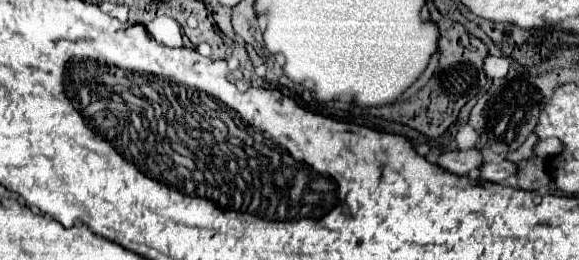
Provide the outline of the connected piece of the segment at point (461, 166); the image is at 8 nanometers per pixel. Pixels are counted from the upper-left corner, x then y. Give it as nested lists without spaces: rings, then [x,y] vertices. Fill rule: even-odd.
[[[476,148],[442,152],[438,156],[438,166],[452,174],[470,174],[472,170],[478,170],[478,166],[482,166],[482,164],[484,164],[482,156]]]

